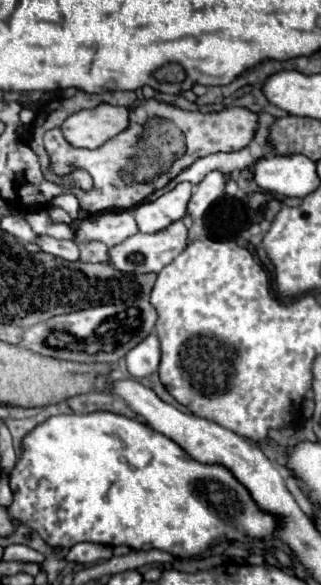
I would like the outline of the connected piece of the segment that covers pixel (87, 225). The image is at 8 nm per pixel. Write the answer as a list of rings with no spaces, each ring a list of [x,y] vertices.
[[[105,210],[99,214],[85,214],[69,224],[77,242],[103,242],[107,246],[137,234],[137,224],[131,210]]]

